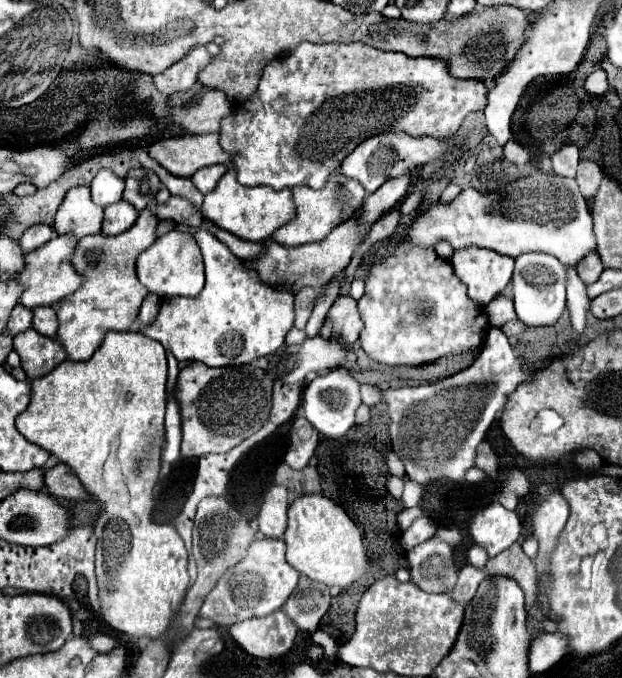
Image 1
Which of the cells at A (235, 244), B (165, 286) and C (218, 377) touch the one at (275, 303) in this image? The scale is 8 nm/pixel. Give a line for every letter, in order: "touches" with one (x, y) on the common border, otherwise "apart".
A: touches (223, 243)
B: touches (204, 273)
C: touches (220, 366)

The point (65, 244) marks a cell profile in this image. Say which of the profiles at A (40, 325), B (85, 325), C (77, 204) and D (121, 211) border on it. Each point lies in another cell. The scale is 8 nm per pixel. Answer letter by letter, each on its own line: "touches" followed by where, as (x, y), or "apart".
A: touches (44, 305)
B: touches (76, 272)
C: touches (68, 233)
D: apart

